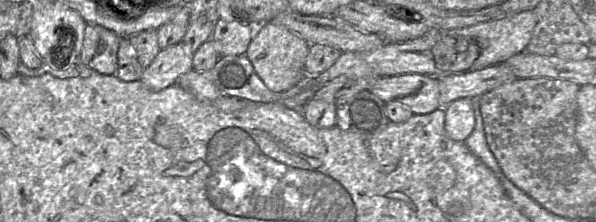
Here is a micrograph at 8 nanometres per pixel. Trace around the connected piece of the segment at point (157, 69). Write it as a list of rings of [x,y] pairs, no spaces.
[[[182,41],[178,44],[160,50],[153,62],[144,69],[141,82],[151,91],[161,91],[176,84],[179,76],[193,70],[194,53]]]

